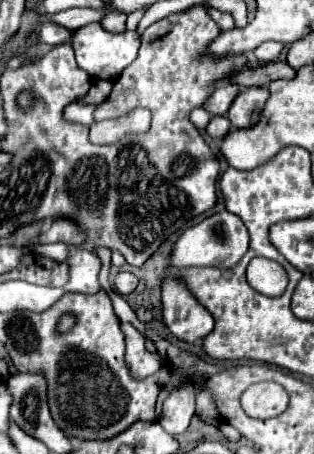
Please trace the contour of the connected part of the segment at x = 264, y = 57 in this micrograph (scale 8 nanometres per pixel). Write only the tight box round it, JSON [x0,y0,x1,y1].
[254,41,284,63]

